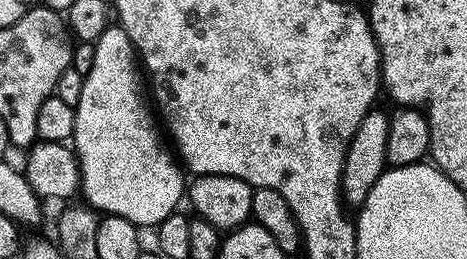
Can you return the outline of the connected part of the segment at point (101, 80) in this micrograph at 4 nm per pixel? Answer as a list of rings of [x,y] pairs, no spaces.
[[[110,25],[94,47],[95,64],[86,76],[84,97],[80,97],[80,105],[76,108],[78,116],[72,140],[78,163],[82,166],[81,198],[86,198],[83,200],[103,216],[126,218],[139,229],[157,229],[164,221],[168,221],[168,217],[176,214],[181,208],[178,206],[187,198],[187,176],[176,162],[175,156],[166,152],[166,147],[154,128],[154,119],[150,116],[151,104],[148,99],[146,104],[146,99],[142,96],[144,79],[140,74],[140,60],[126,30],[120,25]]]

